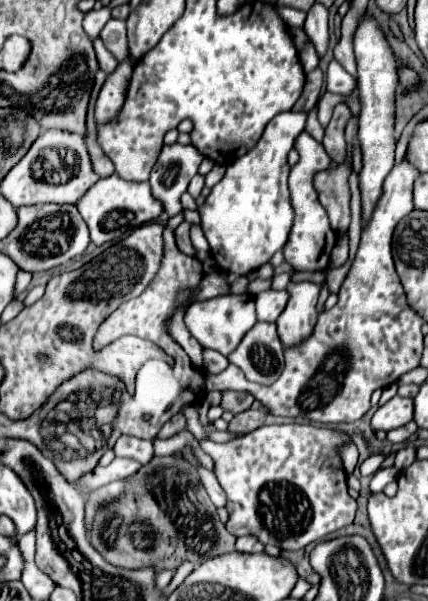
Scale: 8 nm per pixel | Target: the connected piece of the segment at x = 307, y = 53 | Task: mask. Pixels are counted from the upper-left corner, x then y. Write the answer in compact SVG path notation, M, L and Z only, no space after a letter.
M309 41L304 49L299 53L300 62L305 73L308 73L319 64L319 57L314 45Z

